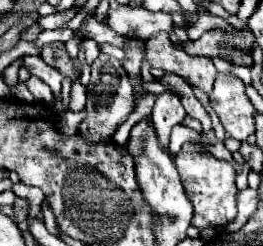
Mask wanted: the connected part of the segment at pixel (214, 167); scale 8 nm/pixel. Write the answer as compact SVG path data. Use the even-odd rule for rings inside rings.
M188 142L174 156L174 164L178 168L178 174L182 176L186 196L194 204L194 218L190 222L194 228L198 228L198 230L220 228L220 226L226 226L230 220L234 220L238 188L234 184L236 170L228 162L218 160L212 154L208 154L202 144L190 144Z

